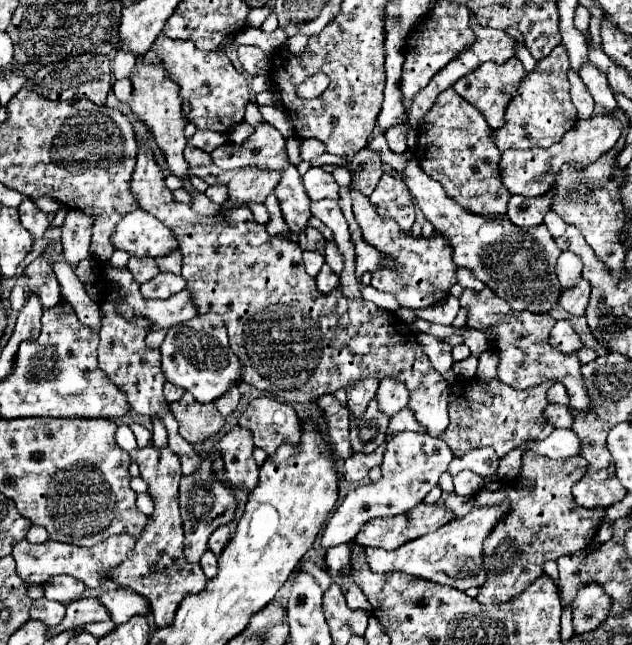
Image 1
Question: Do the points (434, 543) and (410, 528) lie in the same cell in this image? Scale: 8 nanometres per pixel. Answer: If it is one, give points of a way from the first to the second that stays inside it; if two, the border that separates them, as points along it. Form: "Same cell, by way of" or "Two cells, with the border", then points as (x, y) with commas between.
Two cells, with the border (394, 551), (398, 550), (398, 547), (405, 546), (406, 543), (422, 538), (424, 535), (442, 528), (446, 523), (452, 522)

